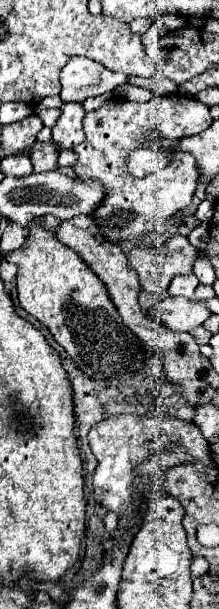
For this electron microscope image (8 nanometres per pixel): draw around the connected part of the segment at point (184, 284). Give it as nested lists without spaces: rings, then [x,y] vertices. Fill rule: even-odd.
[[[178,275],[170,281],[170,295],[180,295],[186,299],[194,299],[194,291],[198,287],[196,275]]]

